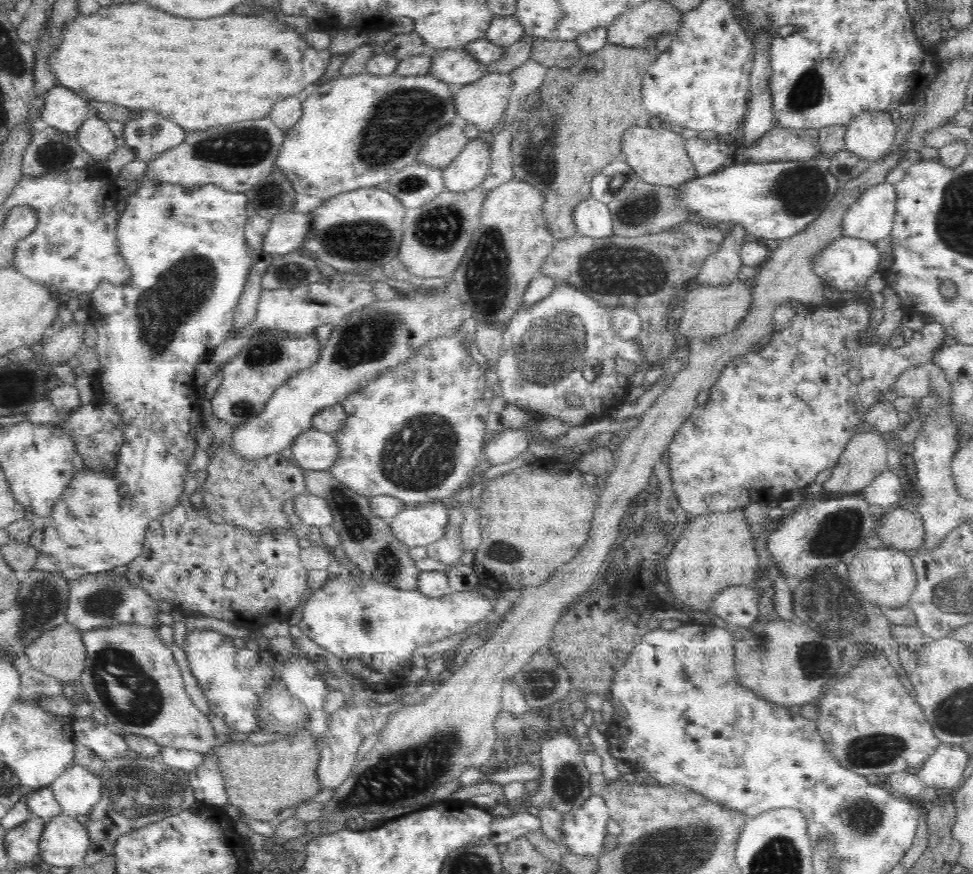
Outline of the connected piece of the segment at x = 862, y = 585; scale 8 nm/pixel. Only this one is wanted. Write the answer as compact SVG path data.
M886 547L869 549L855 557L848 565L848 579L865 600L878 604L882 608L908 605L917 583L910 553Z

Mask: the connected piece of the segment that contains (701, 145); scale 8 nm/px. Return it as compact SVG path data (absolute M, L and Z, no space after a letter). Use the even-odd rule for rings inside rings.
M700 138L686 139L685 147L700 177L720 170L728 162L728 154L732 152L732 146L728 146L720 138L712 140Z

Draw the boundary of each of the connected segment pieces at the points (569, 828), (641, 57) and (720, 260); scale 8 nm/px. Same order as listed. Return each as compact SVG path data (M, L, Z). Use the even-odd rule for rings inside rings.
M590 795L581 807L564 814L561 846L576 855L600 856L610 819L611 813L602 795Z
M654 39L646 40L644 47L624 47L607 43L606 46L594 53L584 53L573 66L567 68L550 68L547 70L543 84L538 88L538 93L540 93L539 106L534 110L524 112L524 114L518 118L512 135L514 136L511 140L512 146L510 146L510 148L512 148L512 156L514 156L514 158L512 158L512 166L514 166L514 168L512 168L512 170L514 170L514 176L516 176L516 178L520 178L520 180L532 184L534 188L538 188L538 190L544 194L544 198L546 198L546 202L544 202L544 218L546 218L547 229L555 240L559 241L577 235L572 214L574 214L574 208L576 208L582 200L587 200L591 197L592 178L620 154L620 150L622 150L620 142L622 142L624 132L626 132L630 126L646 126L648 120L652 118L652 116L648 116L648 110L642 106L641 87L648 68L656 63L660 54L661 51L656 47Z
M732 222L725 227L730 232L728 238L722 242L722 248L708 255L700 272L697 282L702 285L720 286L727 285L738 276L738 270L743 262L740 258L742 236L746 236L745 228L741 224Z

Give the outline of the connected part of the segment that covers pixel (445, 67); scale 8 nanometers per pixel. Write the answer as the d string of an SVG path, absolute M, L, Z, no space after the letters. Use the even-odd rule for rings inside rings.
M436 49L428 74L446 84L468 85L487 75L488 68L466 49Z

